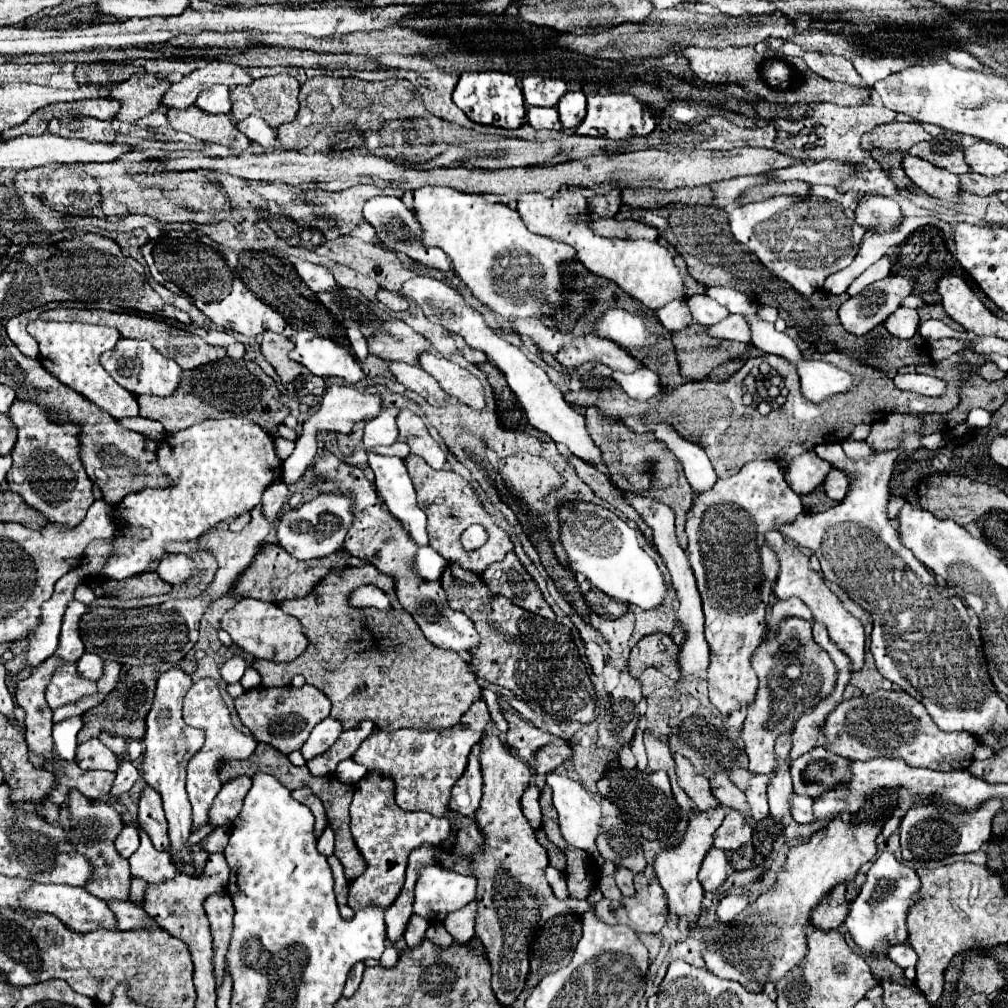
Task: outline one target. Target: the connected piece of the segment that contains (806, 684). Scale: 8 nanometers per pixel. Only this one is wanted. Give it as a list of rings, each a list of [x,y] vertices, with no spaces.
[[[789,617],[779,625],[777,637],[767,637],[761,649],[755,651],[751,665],[759,677],[757,699],[747,711],[743,725],[745,751],[749,755],[751,773],[769,773],[775,769],[777,755],[773,751],[775,739],[783,733],[791,733],[801,713],[809,711],[823,699],[827,699],[837,683],[837,667],[829,653],[825,653],[811,637],[811,623],[805,619]]]

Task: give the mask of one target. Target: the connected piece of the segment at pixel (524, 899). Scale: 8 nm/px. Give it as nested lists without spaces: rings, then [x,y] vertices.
[[[485,735],[481,741],[479,761],[481,761],[481,773],[483,773],[483,799],[477,809],[475,821],[485,837],[485,849],[479,855],[475,855],[475,863],[473,863],[475,879],[477,879],[477,901],[479,901],[479,911],[475,919],[475,937],[483,943],[485,955],[491,961],[491,967],[493,967],[491,985],[495,991],[495,997],[499,999],[501,1005],[509,1007],[519,997],[525,985],[525,979],[529,973],[529,959],[527,959],[529,939],[535,933],[535,929],[555,915],[585,913],[591,907],[591,903],[587,899],[575,899],[575,897],[557,899],[545,879],[545,867],[549,865],[547,853],[535,839],[535,831],[531,829],[529,821],[525,819],[521,811],[521,795],[531,781],[529,767],[519,757],[511,755],[507,747],[499,741],[499,737],[491,737],[491,735]]]

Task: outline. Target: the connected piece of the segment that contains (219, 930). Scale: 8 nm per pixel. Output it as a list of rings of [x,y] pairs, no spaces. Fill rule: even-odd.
[[[215,893],[205,899],[205,913],[211,923],[211,935],[213,935],[213,951],[215,951],[215,979],[221,983],[223,965],[225,965],[225,953],[231,943],[233,933],[233,901],[227,893]]]

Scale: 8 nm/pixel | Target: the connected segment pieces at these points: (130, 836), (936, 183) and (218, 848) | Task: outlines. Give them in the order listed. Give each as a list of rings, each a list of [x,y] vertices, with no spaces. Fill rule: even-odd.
[[[133,825],[123,827],[123,831],[115,839],[115,849],[119,851],[119,855],[129,859],[137,851],[137,847],[139,847],[139,831]]]
[[[911,153],[903,155],[903,169],[907,177],[925,193],[939,199],[947,199],[947,201],[957,201],[959,177],[953,175],[951,171],[937,167]]]
[[[223,825],[223,827],[217,827],[213,833],[209,833],[201,845],[209,853],[223,853],[223,849],[227,847],[227,841],[229,841],[229,827]]]

